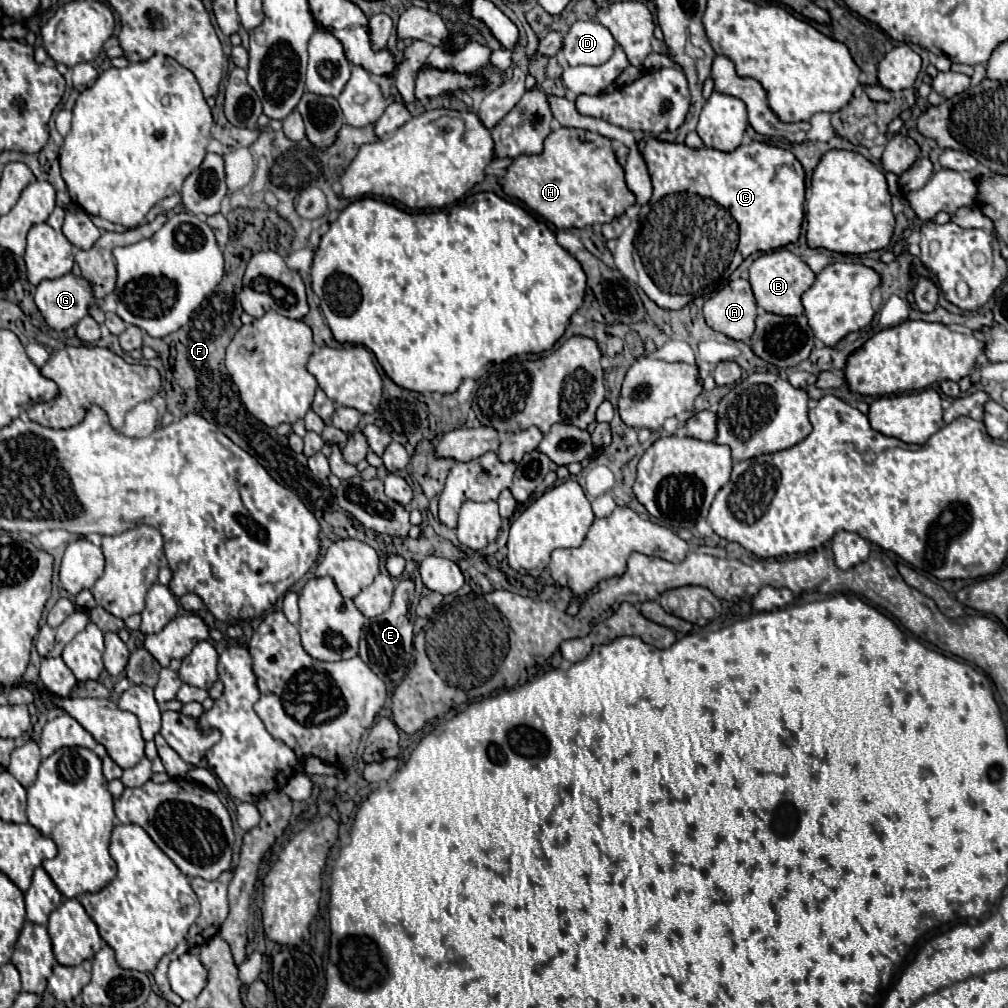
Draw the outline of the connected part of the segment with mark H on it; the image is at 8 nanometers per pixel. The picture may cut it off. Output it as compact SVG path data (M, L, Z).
M566 126L550 132L542 154L520 154L514 158L504 178L500 178L500 186L508 196L522 200L562 230L612 222L636 200L626 188L624 170L616 162L610 140L598 132Z

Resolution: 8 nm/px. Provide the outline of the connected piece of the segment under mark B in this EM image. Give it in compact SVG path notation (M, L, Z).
M776 250L772 254L764 254L750 266L750 284L754 290L756 304L772 314L782 314L782 316L804 314L800 298L814 284L814 280L816 274L810 270L810 266L788 250Z

